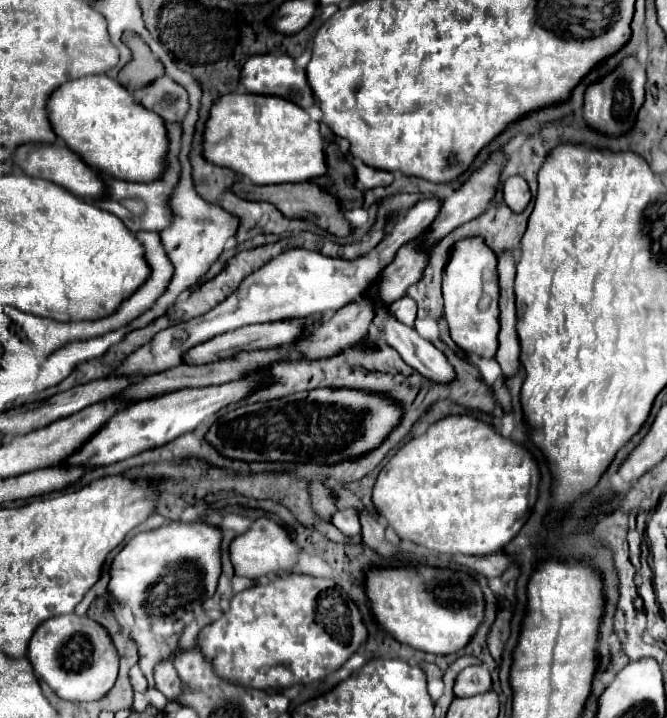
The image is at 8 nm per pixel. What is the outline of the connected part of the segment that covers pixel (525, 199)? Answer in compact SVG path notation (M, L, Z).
M513 175L503 183L503 199L513 211L523 211L531 199L529 187L521 175Z

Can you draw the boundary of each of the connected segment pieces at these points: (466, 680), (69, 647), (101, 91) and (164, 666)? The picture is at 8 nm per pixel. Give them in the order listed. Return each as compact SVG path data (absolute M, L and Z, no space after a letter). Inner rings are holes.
M467 667L457 675L457 681L455 681L457 697L473 697L487 691L491 691L491 675L487 669Z
M59 615L41 623L31 637L27 657L35 673L61 697L67 701L97 701L115 683L119 669L119 655L115 655L115 645L107 635L107 629L89 617Z
M87 75L63 83L49 95L47 115L55 135L67 147L71 147L71 151L75 151L89 167L99 167L99 171L103 171L105 175L115 175L117 179L155 179L155 175L159 175L159 167L163 167L165 163L167 131L163 119L139 107L139 103L135 103L135 97L107 75Z
M163 659L155 665L155 689L159 689L167 699L175 699L183 693L183 683L177 679L177 671L169 659Z

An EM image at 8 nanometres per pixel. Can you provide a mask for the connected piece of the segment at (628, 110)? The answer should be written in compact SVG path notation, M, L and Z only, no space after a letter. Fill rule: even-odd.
M637 55L625 57L609 75L601 77L597 83L591 83L585 91L585 119L595 125L599 131L607 131L609 135L619 135L627 131L637 117L637 111L645 99L645 67L637 59Z

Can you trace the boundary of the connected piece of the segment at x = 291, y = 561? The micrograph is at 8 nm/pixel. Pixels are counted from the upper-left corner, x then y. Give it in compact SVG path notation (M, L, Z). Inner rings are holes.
M269 517L257 519L247 533L239 535L231 543L229 551L231 551L231 561L235 567L235 573L249 577L249 579L259 579L269 573L287 571L297 563L297 555L299 555L299 547L295 543L295 539L291 539L289 531L281 523L277 523Z

